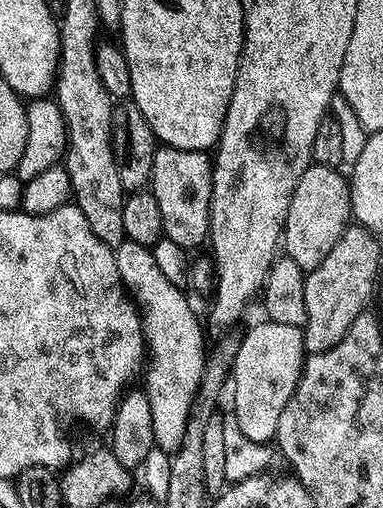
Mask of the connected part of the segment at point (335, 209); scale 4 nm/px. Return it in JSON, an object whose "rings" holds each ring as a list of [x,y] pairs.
{"rings":[[[311,165],[294,186],[286,214],[284,251],[286,247],[291,261],[303,267],[303,272],[309,273],[321,265],[351,222],[350,184],[342,173],[333,167]]]}

